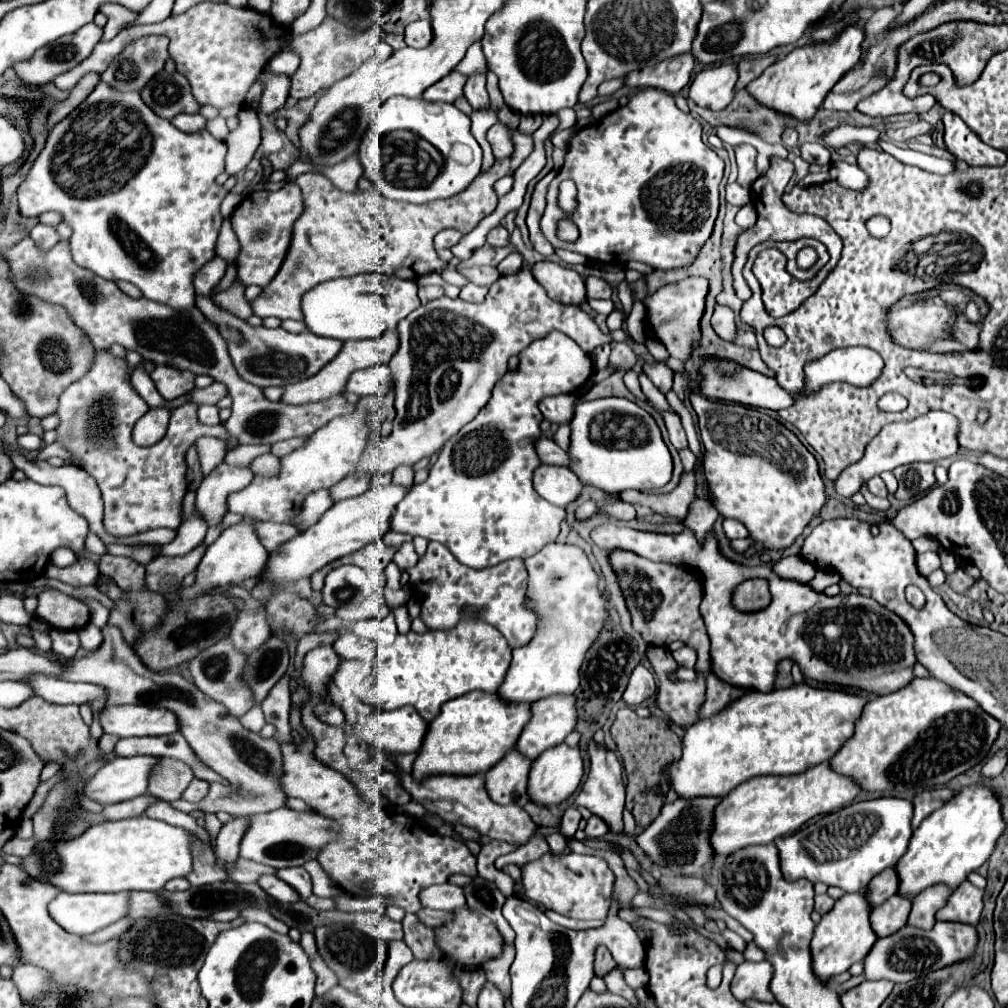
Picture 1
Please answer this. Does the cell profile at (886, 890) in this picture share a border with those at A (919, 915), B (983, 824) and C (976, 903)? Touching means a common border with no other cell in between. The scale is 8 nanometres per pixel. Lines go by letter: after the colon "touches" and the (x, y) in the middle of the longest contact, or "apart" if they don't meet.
A: apart
B: touches (898, 879)
C: apart

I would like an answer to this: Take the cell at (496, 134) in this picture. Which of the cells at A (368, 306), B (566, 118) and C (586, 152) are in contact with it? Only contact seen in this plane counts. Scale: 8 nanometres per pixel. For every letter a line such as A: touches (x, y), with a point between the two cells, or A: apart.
A: apart
B: apart
C: apart

